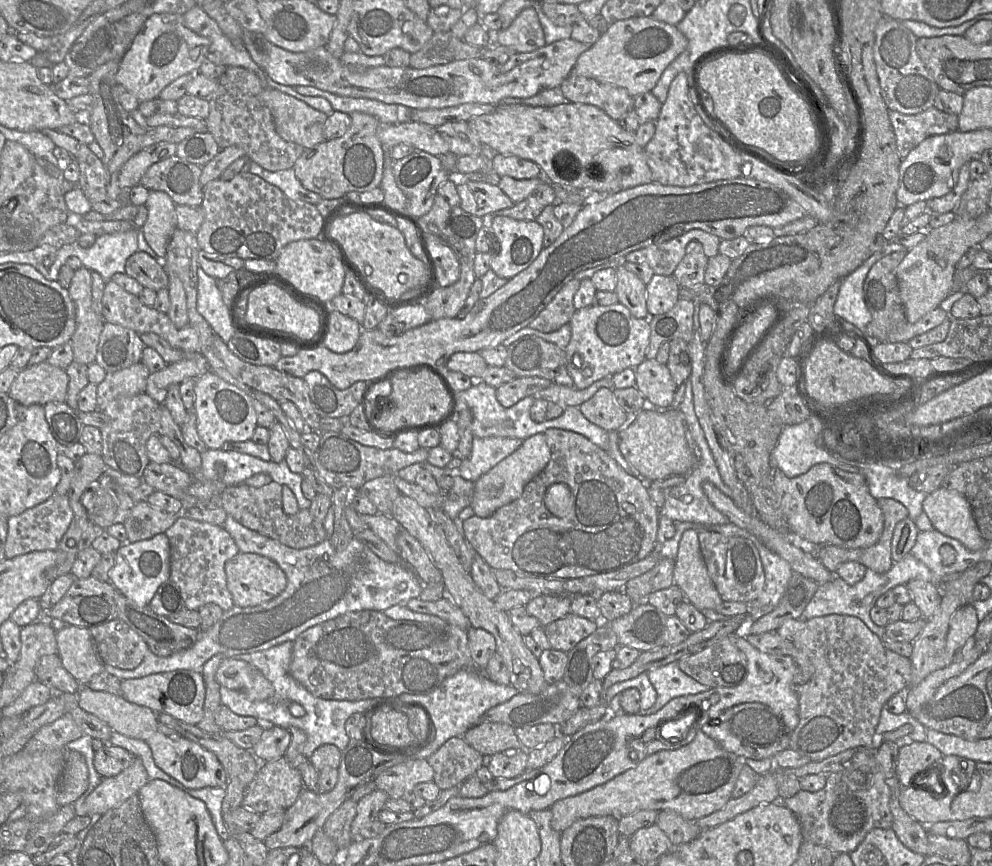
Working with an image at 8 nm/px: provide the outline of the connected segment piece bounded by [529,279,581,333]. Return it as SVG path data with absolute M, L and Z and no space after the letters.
M577 279L567 283L529 326L540 332L550 333L570 323L576 311L574 295L578 291L580 283L581 281Z

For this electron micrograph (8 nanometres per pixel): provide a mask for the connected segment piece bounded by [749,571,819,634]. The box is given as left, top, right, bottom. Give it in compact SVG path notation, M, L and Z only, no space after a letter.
M794 572L778 606L770 613L753 622L750 634L776 631L785 621L799 619L819 588L815 581Z

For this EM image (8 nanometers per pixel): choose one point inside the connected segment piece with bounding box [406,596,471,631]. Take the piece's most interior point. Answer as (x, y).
(444, 608)

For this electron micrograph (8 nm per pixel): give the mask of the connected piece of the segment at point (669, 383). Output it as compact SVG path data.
M645 359L635 369L636 387L649 402L670 407L677 389L667 365L656 359Z

